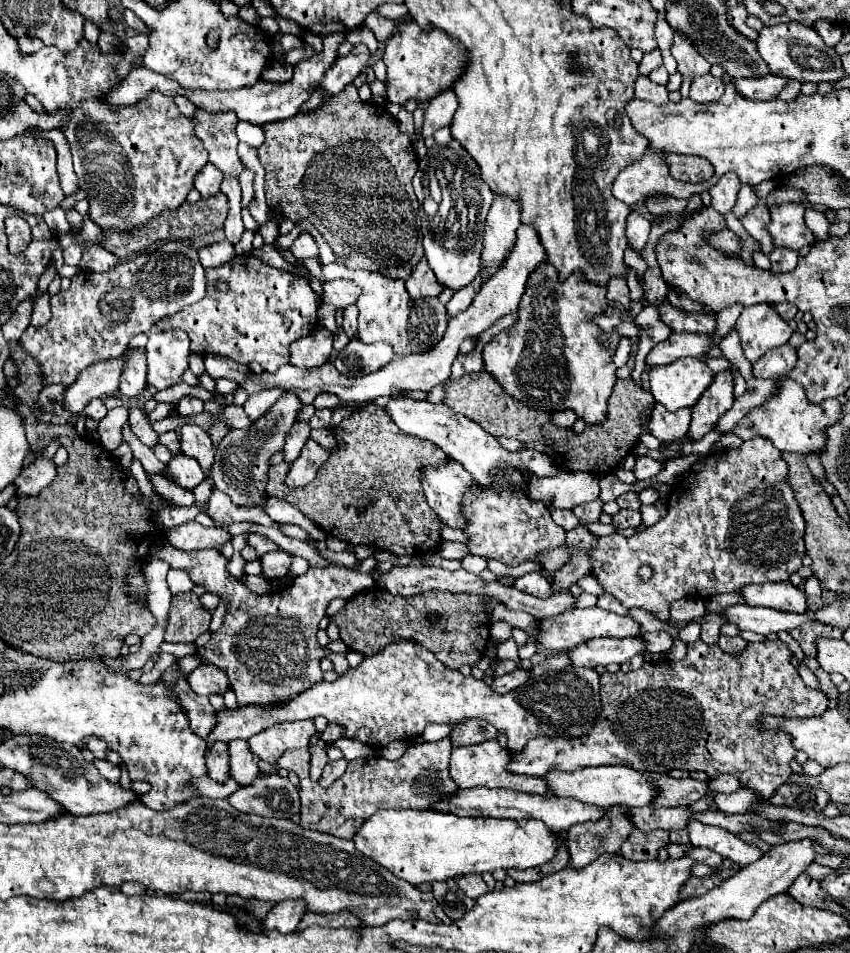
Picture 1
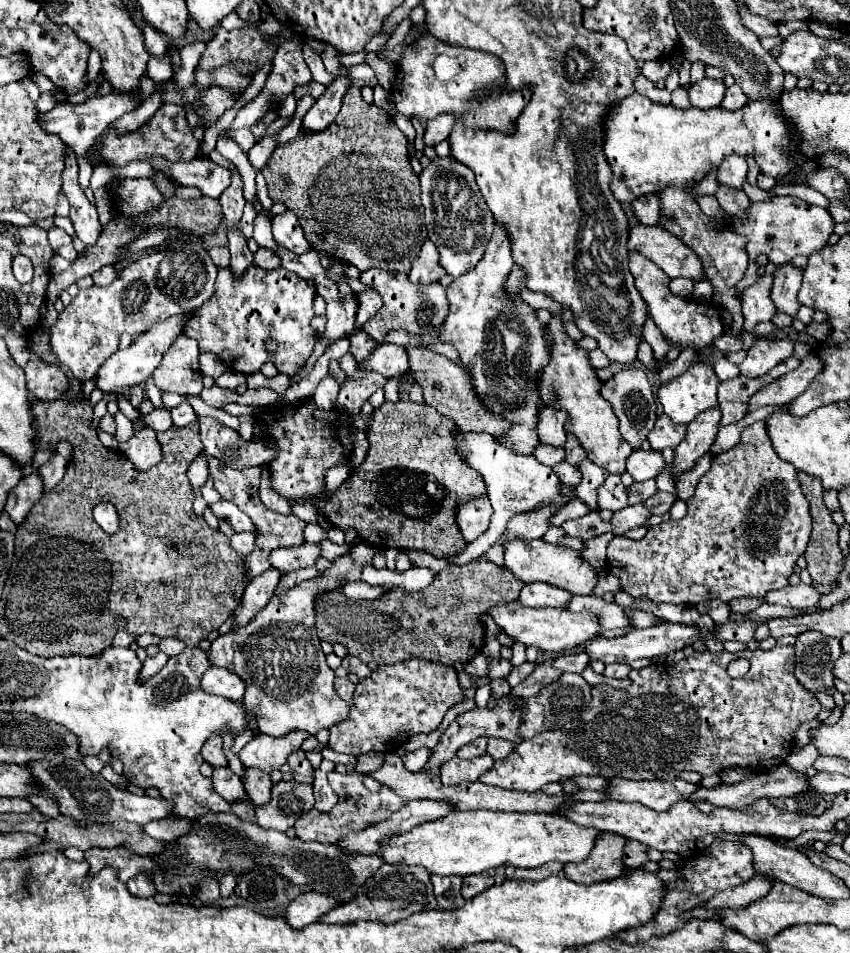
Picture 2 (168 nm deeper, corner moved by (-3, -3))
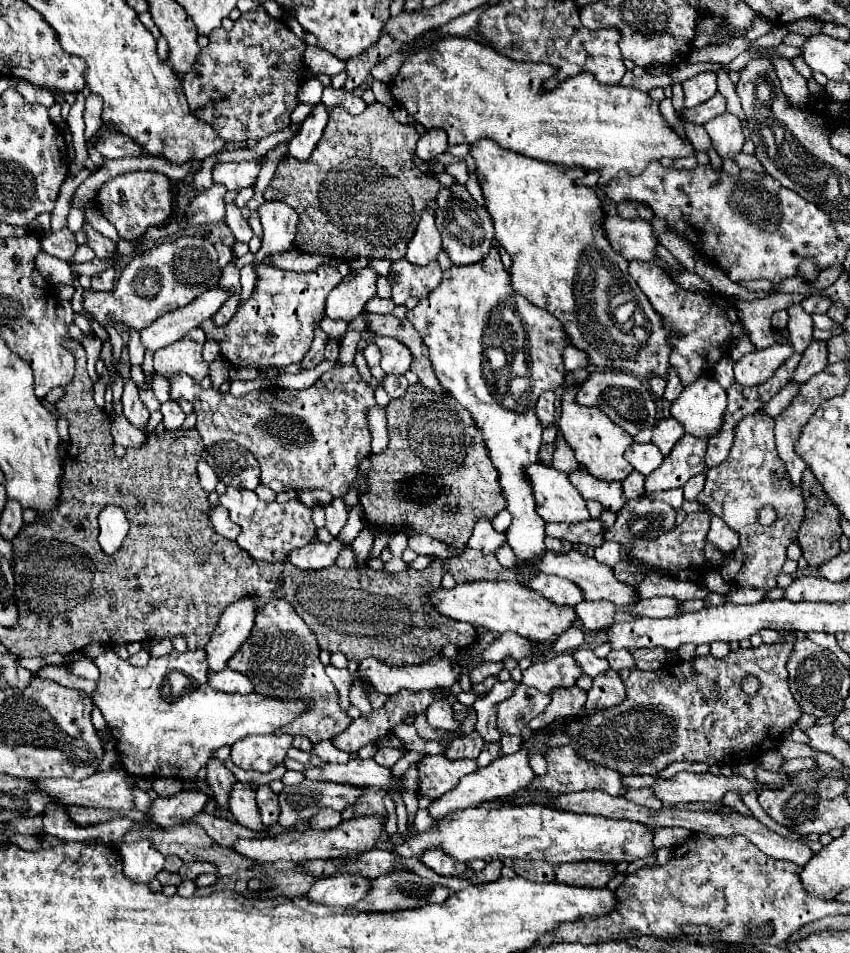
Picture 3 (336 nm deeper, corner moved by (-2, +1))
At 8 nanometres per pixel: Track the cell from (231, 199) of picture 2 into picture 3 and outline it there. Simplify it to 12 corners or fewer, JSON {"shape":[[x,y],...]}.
{"shape":[[235,202],[227,204],[227,226],[239,242],[249,242],[253,230]]}

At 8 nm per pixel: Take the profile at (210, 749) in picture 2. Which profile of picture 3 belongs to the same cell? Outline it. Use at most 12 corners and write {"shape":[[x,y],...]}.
{"shape":[[211,758],[207,782],[219,808],[227,808],[231,786],[237,778]]}

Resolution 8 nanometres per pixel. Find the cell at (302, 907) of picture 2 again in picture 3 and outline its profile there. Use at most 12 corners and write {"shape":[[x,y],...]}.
{"shape":[[335,874],[315,882],[313,902],[353,906],[371,890],[371,878]]}

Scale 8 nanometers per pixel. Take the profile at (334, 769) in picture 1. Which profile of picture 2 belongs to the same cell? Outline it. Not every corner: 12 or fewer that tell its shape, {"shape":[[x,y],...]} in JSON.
{"shape":[[322,760],[314,774],[314,808],[332,810],[338,800],[328,784],[336,764]]}

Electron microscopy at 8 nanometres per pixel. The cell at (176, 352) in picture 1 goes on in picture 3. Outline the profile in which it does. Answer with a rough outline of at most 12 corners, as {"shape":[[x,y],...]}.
{"shape":[[195,328],[155,352],[155,372],[185,372],[195,382],[209,374],[201,356],[205,334]]}

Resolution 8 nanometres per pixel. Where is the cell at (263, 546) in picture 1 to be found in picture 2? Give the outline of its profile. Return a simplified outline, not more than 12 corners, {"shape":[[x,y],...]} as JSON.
{"shape":[[316,544],[272,550],[270,564],[280,572],[314,566]]}

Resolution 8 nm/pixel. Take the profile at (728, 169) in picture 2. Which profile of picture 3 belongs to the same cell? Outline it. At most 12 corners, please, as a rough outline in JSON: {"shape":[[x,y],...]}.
{"shape":[[731,112],[705,122],[719,156],[741,152],[741,118]]}

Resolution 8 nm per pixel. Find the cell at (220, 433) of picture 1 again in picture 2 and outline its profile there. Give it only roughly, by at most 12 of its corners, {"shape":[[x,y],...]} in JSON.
{"shape":[[218,422],[202,426],[206,454],[236,470],[272,464],[276,446],[244,444]]}

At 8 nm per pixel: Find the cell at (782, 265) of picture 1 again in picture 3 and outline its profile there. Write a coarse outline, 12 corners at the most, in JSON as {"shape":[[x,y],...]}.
{"shape":[[797,304],[789,306],[789,336],[795,352],[813,340],[813,320]]}

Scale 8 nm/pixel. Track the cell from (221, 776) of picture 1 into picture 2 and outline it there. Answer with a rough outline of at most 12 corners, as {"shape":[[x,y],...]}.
{"shape":[[228,766],[212,774],[214,790],[234,802],[244,798],[242,780]]}

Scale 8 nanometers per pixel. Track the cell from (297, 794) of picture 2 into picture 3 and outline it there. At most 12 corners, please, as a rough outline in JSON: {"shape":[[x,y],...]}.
{"shape":[[303,780],[279,794],[279,824],[353,806],[363,788]]}

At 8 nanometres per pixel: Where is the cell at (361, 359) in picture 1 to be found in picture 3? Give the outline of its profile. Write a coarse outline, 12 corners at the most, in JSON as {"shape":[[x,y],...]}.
{"shape":[[377,336],[381,368],[405,374],[411,352],[399,340]]}

